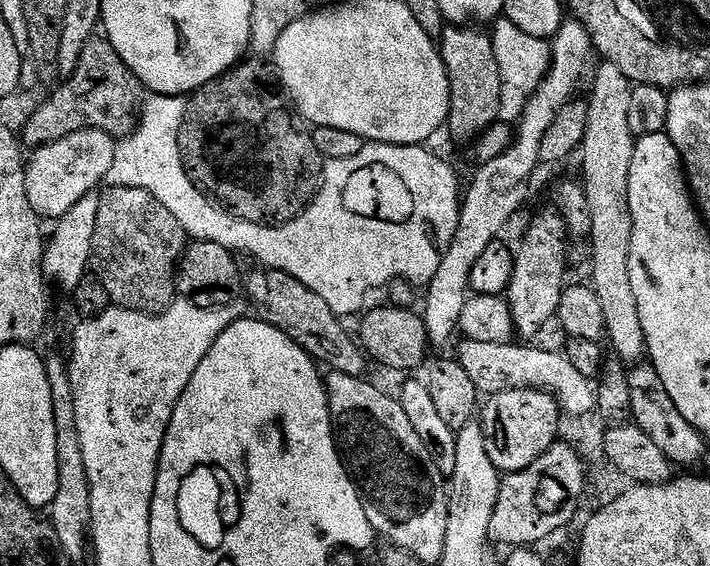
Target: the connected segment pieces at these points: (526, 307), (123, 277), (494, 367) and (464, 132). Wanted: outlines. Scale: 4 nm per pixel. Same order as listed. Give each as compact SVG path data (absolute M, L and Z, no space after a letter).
M555 207L548 208L545 212L540 212L528 224L528 229L524 232L524 237L520 240L520 245L515 245L514 255L512 258L512 277L508 283L506 299L510 306L512 315L512 326L515 335L521 341L532 342L536 335L556 320L556 311L560 305L560 299L566 287L564 275L568 272L568 240L570 233L568 222L560 215Z
M108 186L99 193L99 198L91 271L106 286L106 294L110 294L115 307L151 316L165 312L177 299L176 268L190 243L182 222L154 194L141 188Z
M461 339L459 343L459 362L466 374L470 374L470 382L474 382L477 393L485 397L515 388L538 388L551 392L567 415L576 416L597 411L593 381L582 378L582 374L578 374L578 370L570 366L563 351L547 352L544 348L532 348L536 346L529 346L524 342L499 344Z
M448 26L445 27L443 36L438 41L440 57L444 59L446 74L450 82L450 110L448 111L447 131L452 131L456 140L475 141L492 124L500 119L499 103L502 102L502 77L499 66L494 56L494 46L491 35L486 31L479 32L476 26Z

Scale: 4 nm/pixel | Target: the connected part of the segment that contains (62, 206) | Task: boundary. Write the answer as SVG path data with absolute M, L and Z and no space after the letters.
M87 128L35 149L27 157L24 170L30 206L34 206L34 210L45 221L59 220L66 214L66 210L70 210L70 206L93 195L107 181L110 166L114 166L116 146L117 141L110 134Z

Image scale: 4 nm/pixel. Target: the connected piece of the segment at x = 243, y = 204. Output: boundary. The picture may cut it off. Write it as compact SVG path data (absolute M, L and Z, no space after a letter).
M241 62L237 64L236 67L228 69L228 71L223 72L218 78L211 80L210 83L203 84L197 92L191 93L184 110L184 121L178 134L180 157L184 163L185 170L188 171L188 177L195 182L197 188L211 197L225 212L230 212L232 215L237 216L241 222L245 224L266 224L269 226L288 224L296 216L301 216L307 210L308 205L312 203L312 199L320 191L320 186L324 179L326 161L324 157L318 154L318 146L314 146L314 138L311 131L306 127L305 121L294 111L289 97L285 95L281 85L278 83L273 69L269 65L267 68L264 65L267 63L264 62L252 62L256 64L248 63Z

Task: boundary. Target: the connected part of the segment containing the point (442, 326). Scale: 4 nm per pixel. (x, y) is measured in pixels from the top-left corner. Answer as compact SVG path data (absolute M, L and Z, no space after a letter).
M575 18L565 19L564 24L551 41L552 59L544 81L537 92L525 104L525 110L514 128L514 139L504 154L498 154L494 162L486 162L475 169L472 181L467 181L466 191L462 196L458 230L450 250L438 266L438 274L426 286L428 297L424 300L422 315L429 345L444 344L452 335L457 335L462 306L466 306L470 289L470 274L478 263L478 258L486 254L490 242L501 239L504 227L516 216L516 211L528 200L528 191L532 188L532 175L536 167L541 167L540 150L546 130L554 126L556 112L562 110L573 99L576 80L584 76L584 67L588 64L588 55L593 55L592 39L584 25Z

